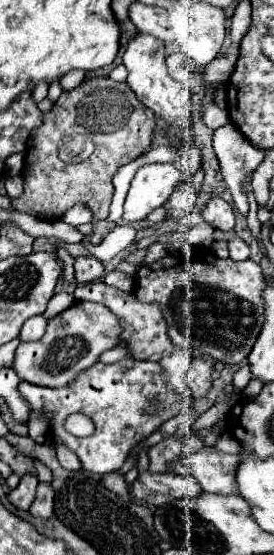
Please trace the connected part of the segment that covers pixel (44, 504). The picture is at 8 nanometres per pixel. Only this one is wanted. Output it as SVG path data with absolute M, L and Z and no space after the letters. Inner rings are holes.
M38 483L38 491L36 491L36 499L30 507L32 515L38 517L50 517L54 513L54 489L52 483Z

